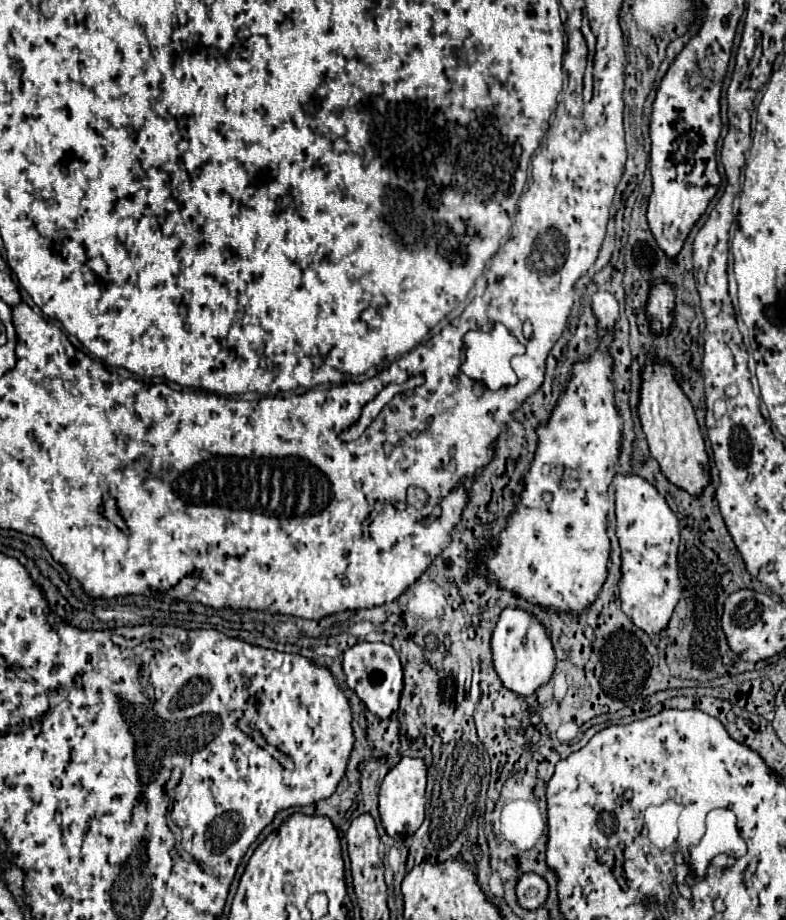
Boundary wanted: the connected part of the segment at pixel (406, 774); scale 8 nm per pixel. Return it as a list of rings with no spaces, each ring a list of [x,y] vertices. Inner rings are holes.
[[[403,757],[383,779],[379,793],[379,813],[387,835],[393,839],[403,839],[413,835],[425,819],[425,785],[427,767],[419,757]]]

